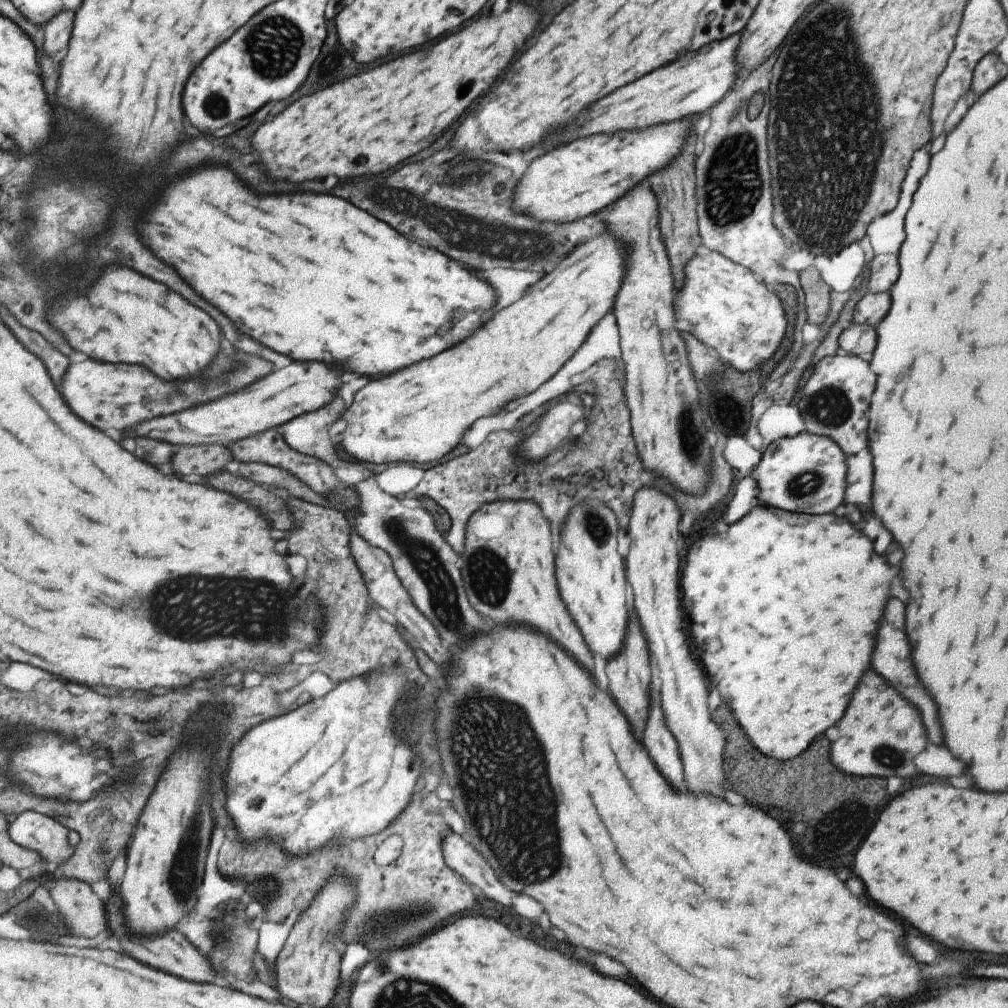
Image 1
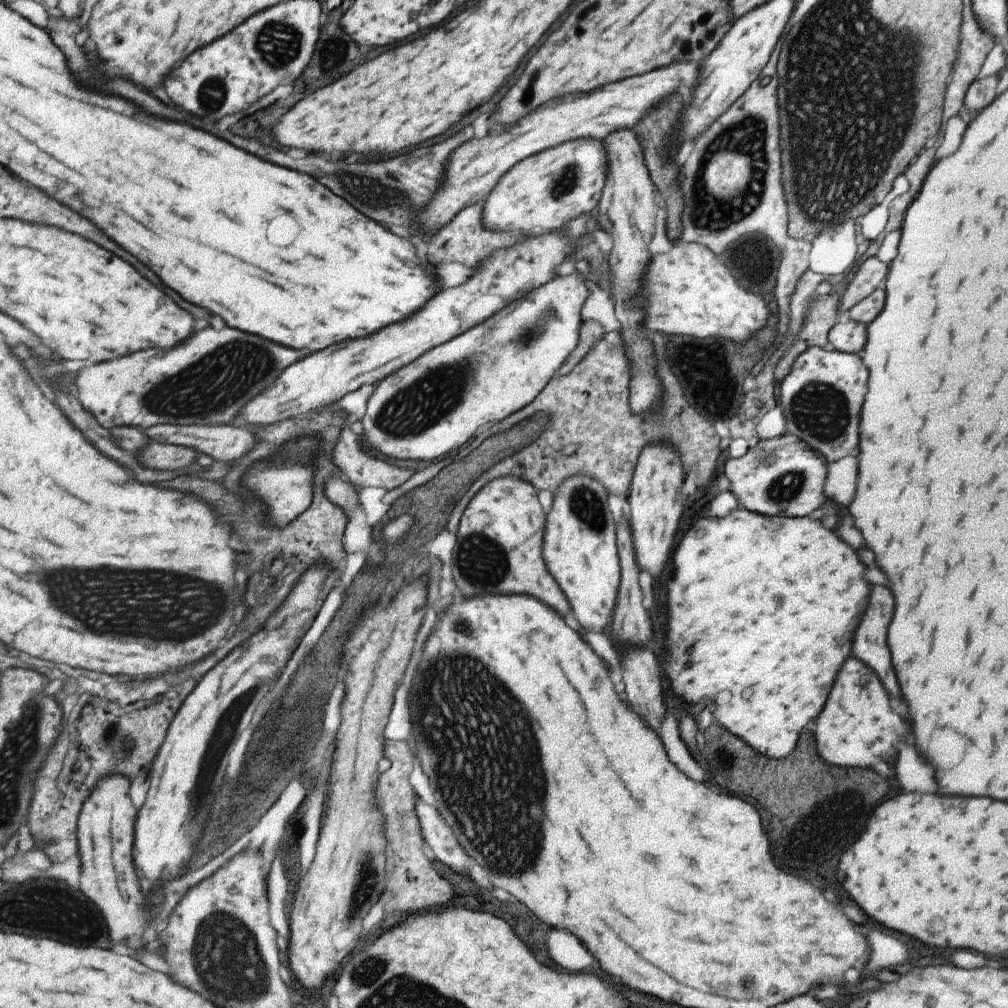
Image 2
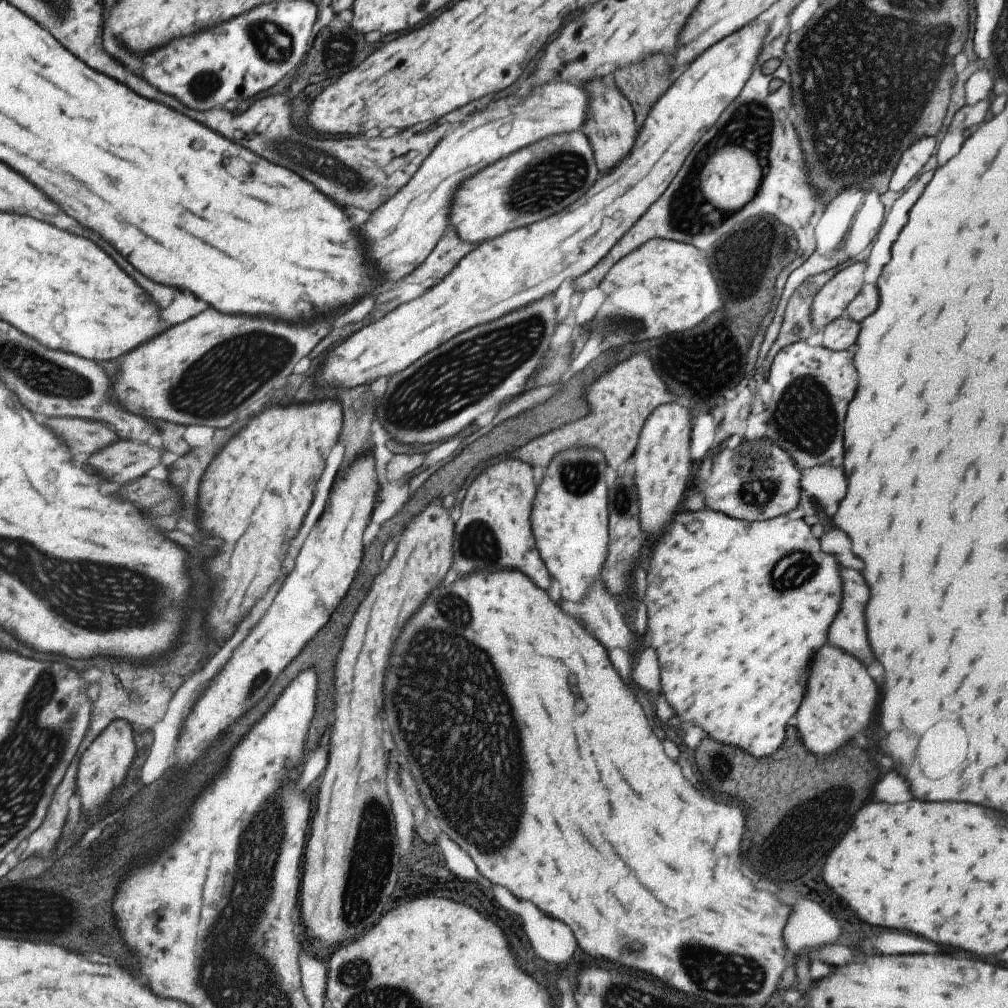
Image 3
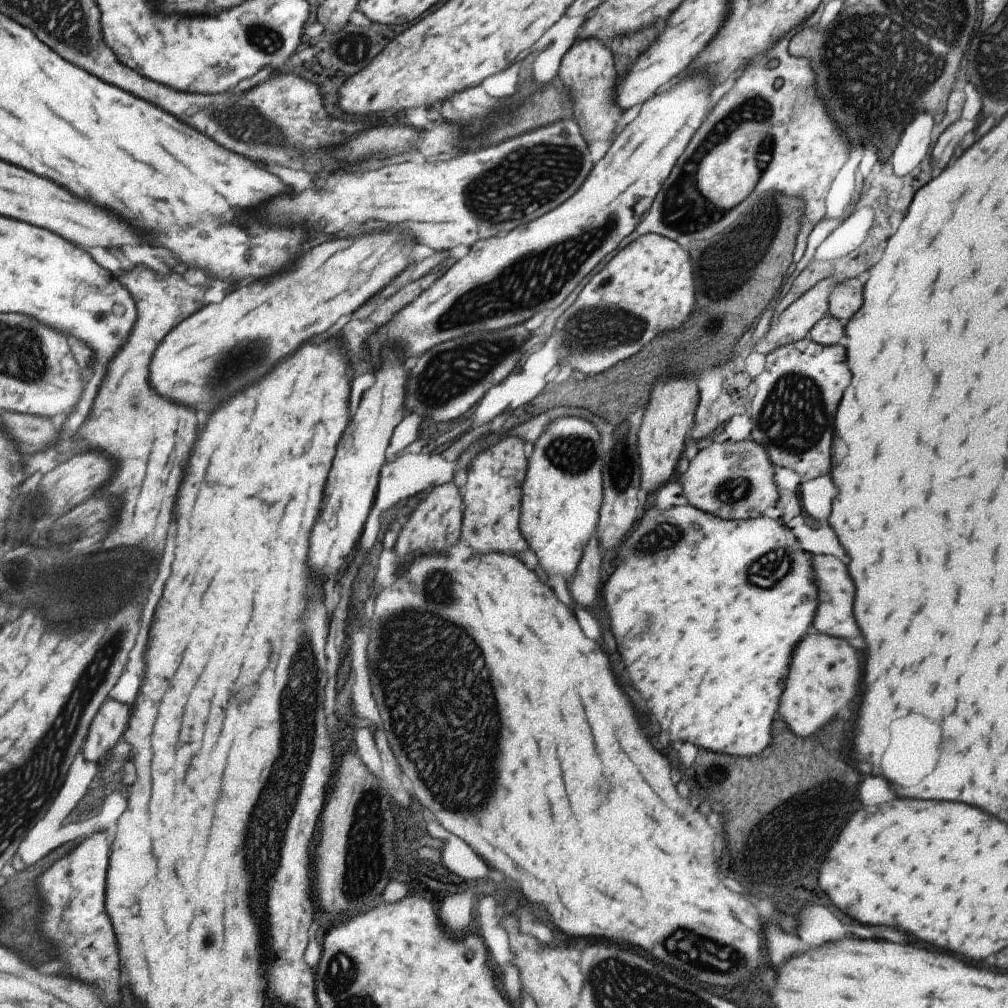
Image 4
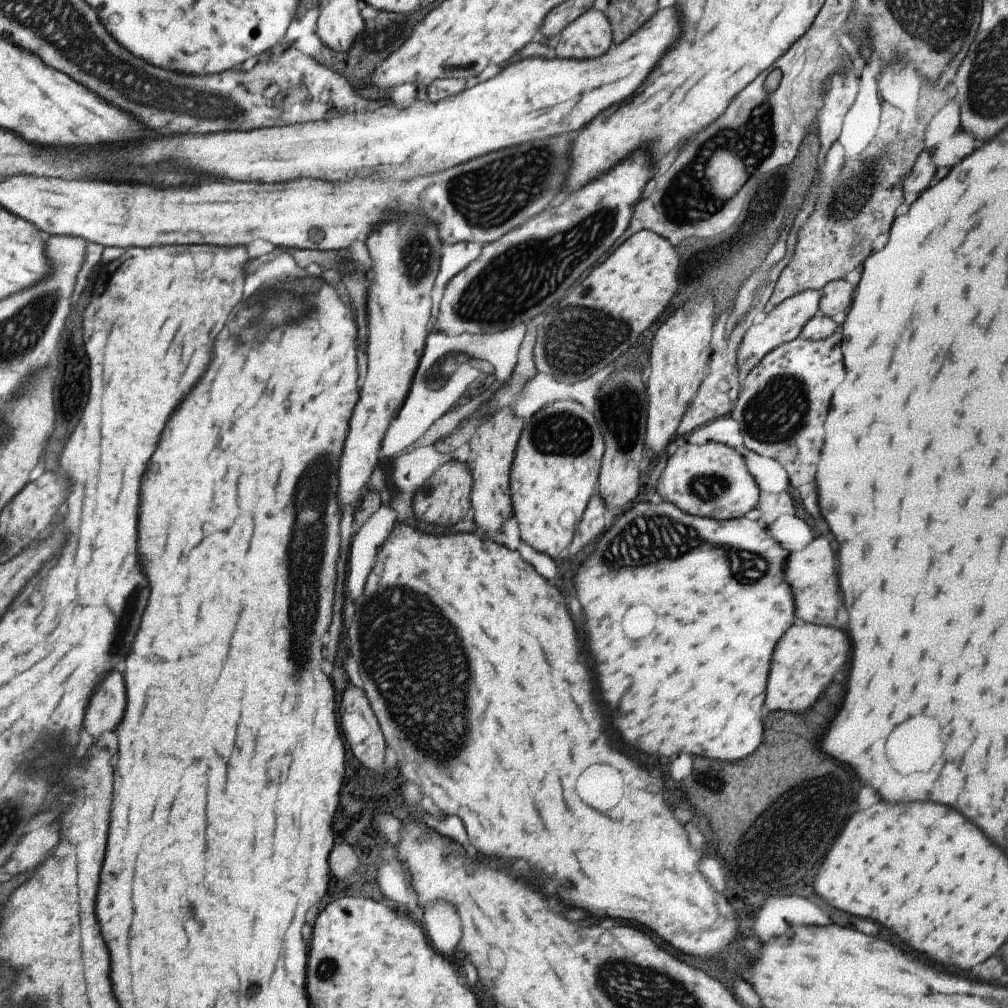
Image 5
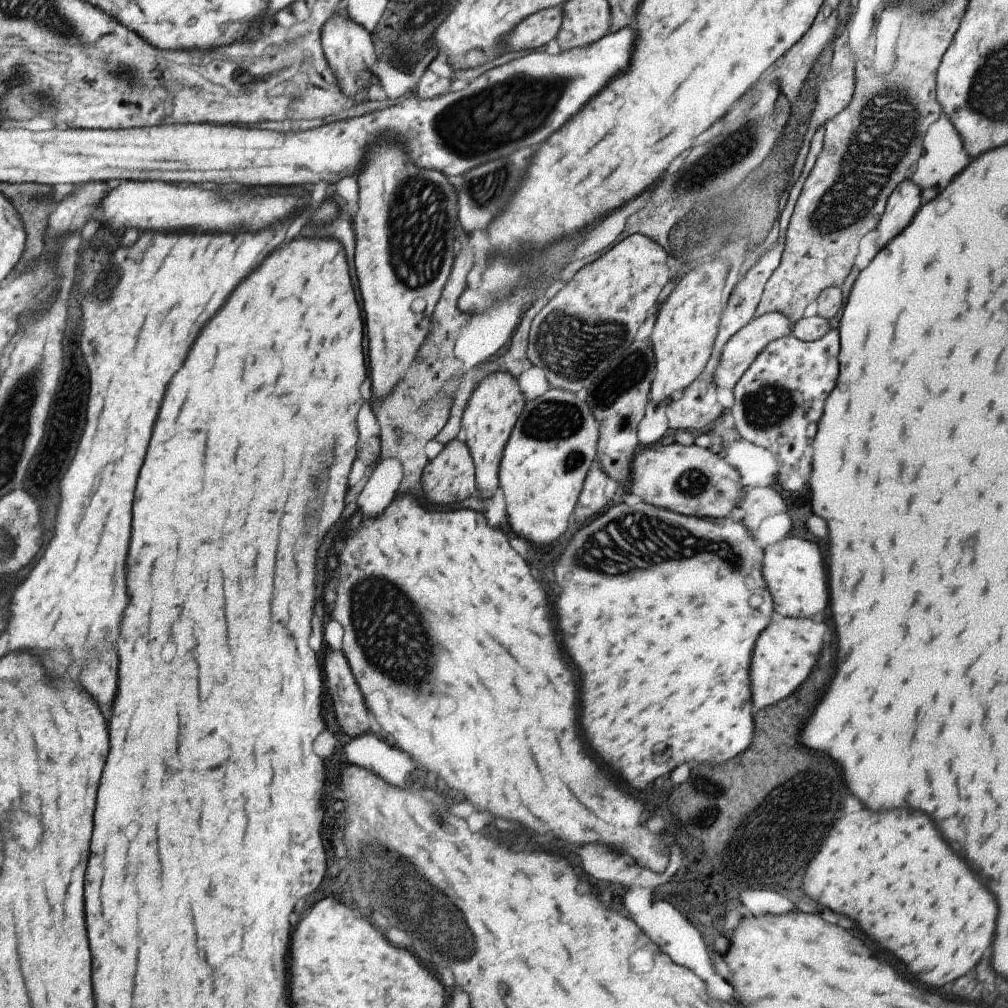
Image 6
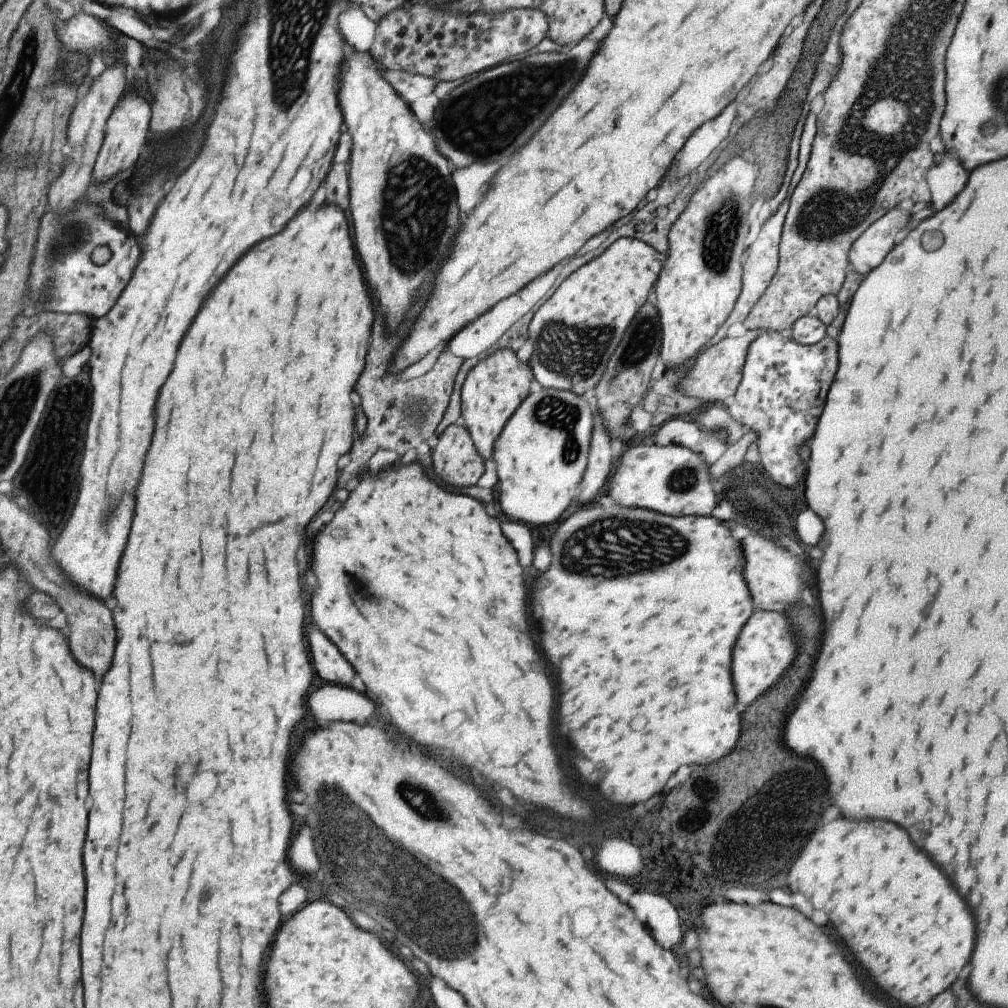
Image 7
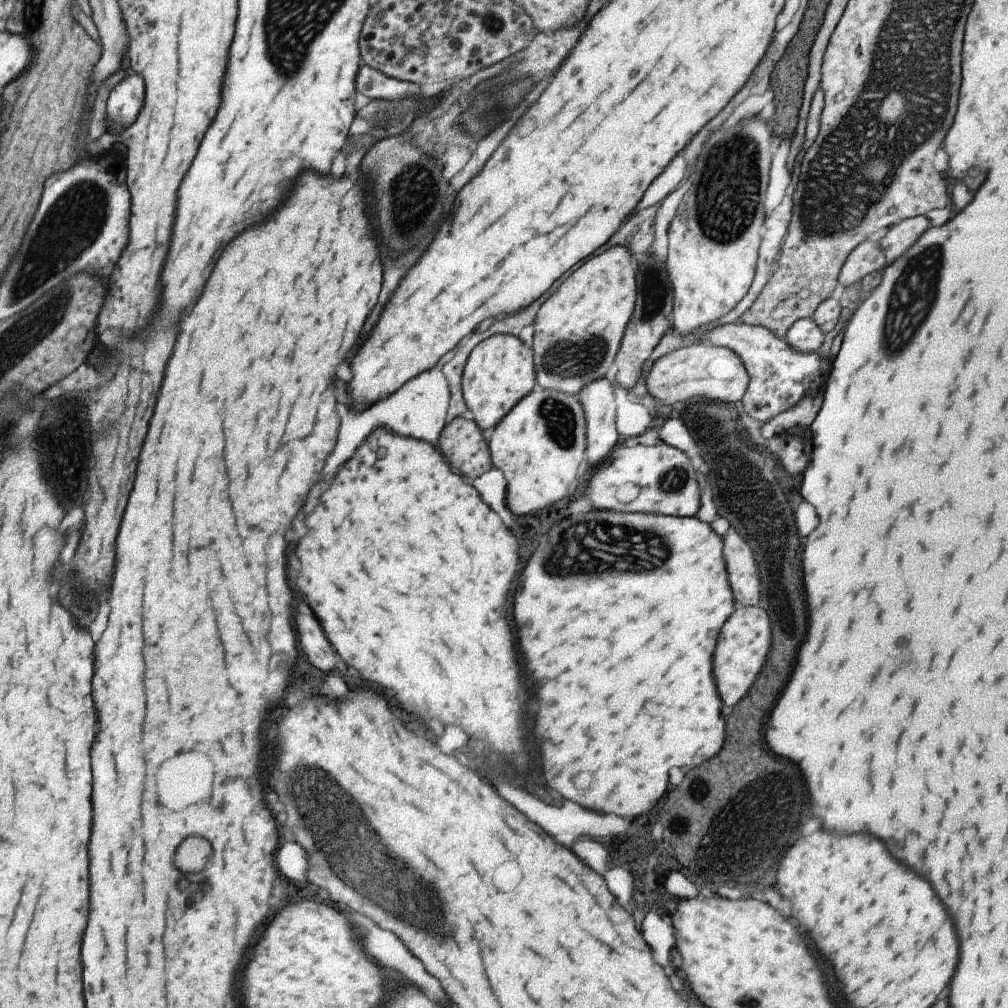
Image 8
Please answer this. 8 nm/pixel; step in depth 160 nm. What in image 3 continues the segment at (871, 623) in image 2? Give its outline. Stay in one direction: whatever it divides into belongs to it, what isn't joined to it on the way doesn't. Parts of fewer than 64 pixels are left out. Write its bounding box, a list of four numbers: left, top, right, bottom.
[827,568,873,664]

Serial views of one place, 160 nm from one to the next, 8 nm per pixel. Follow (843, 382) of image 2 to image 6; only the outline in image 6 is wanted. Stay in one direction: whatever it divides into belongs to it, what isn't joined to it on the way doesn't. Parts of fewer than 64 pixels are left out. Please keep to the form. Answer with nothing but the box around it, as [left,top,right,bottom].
[726,329,839,490]

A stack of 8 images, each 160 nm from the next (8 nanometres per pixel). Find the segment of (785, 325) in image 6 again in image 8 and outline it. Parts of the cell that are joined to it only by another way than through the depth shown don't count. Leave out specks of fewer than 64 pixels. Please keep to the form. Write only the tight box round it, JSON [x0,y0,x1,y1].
[644,343,748,404]

